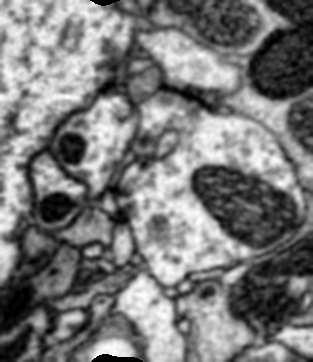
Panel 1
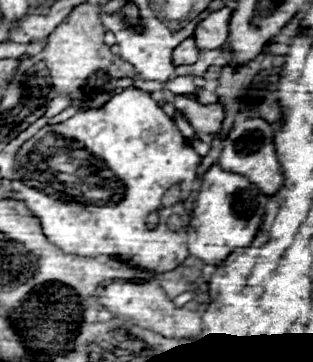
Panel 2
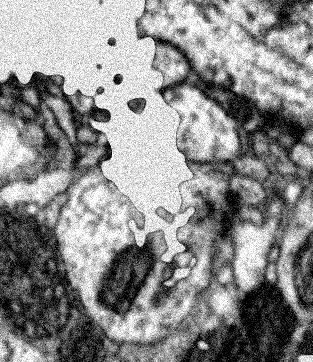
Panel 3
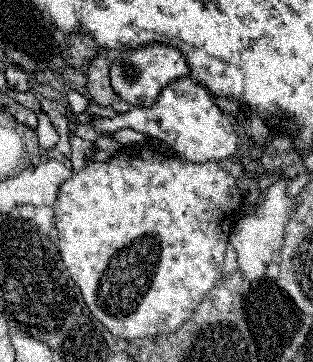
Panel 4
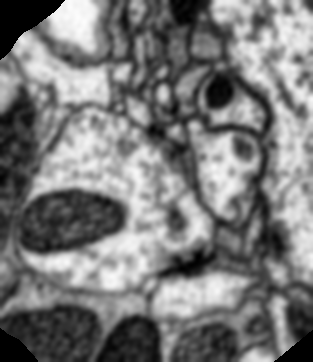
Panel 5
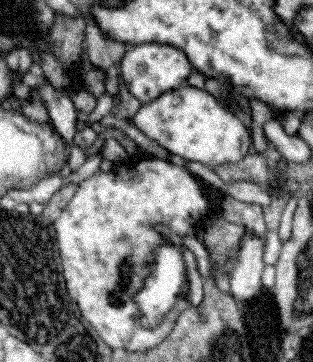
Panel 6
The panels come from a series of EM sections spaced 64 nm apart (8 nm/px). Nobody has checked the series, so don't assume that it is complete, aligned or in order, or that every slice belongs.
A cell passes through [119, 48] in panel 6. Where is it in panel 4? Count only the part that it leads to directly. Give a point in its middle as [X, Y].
[99, 87]

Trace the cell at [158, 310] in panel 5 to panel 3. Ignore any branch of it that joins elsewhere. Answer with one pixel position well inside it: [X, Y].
[252, 243]

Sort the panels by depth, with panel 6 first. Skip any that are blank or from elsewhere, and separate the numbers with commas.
6, 3, 4, 5, 1, 2

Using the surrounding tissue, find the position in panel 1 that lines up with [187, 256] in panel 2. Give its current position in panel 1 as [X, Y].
[137, 102]

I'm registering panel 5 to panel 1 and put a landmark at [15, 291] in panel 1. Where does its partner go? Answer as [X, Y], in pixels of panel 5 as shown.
[190, 5]

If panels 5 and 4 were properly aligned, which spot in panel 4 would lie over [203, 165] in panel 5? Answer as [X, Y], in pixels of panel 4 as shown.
[174, 135]

